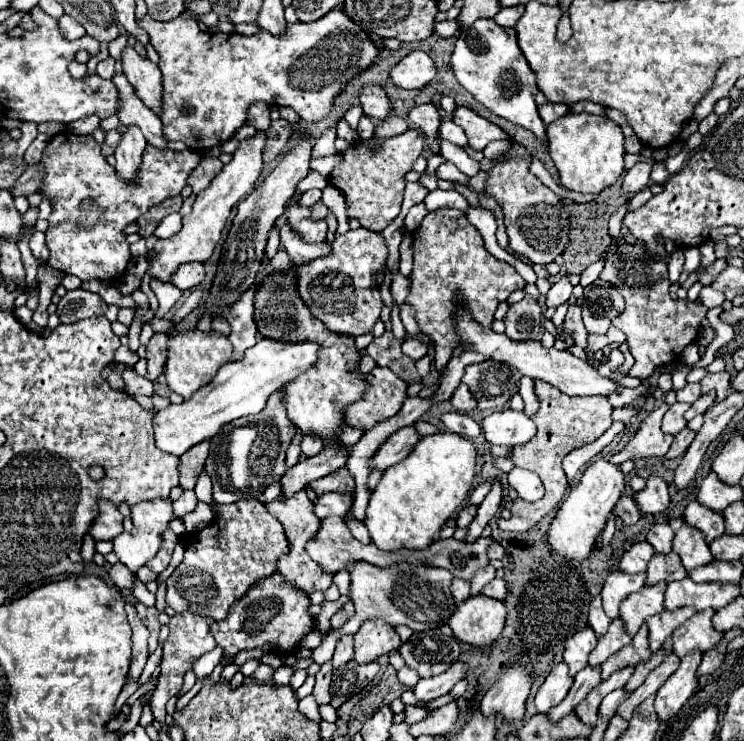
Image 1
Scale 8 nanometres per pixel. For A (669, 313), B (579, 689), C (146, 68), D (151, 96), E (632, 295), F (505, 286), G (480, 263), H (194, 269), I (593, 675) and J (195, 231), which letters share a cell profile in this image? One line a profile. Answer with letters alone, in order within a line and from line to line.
A E
B I
C D
F G
H
J

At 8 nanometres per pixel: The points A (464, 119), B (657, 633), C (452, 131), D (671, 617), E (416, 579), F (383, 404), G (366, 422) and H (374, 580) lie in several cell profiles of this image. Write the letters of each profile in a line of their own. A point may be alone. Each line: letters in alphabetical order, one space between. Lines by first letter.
A
B D
C
E H
F G

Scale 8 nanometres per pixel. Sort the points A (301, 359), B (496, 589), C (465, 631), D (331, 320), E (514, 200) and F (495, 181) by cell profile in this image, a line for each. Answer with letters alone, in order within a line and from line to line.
A
B
C
D
E F

